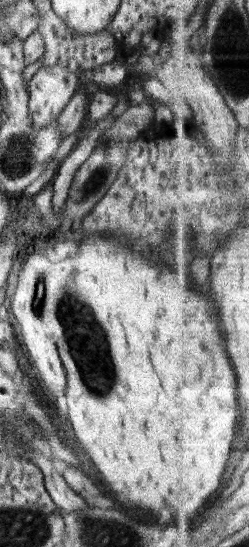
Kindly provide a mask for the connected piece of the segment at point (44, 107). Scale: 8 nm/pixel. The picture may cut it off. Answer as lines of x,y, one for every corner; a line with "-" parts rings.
53,65
41,68
28,81
30,128
42,129
54,123
78,89
78,71

